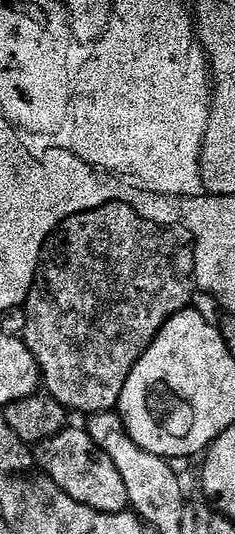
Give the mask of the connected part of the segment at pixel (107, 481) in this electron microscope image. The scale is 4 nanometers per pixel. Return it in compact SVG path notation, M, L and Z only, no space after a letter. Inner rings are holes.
M66 428L58 436L50 436L50 440L35 447L36 466L44 469L41 470L43 477L52 478L54 484L58 484L66 496L78 500L78 504L86 504L98 512L125 513L130 506L128 489L118 468L114 468L114 460L94 444L87 429L72 429Z

